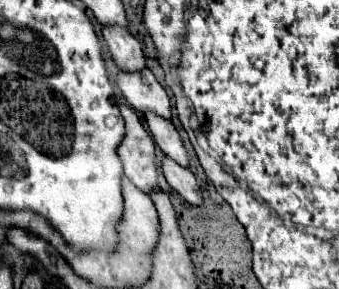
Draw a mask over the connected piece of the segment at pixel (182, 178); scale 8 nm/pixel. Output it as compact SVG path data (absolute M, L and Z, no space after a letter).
M164 155L164 159L162 159L160 167L162 167L162 173L164 173L168 185L170 185L174 191L178 191L188 203L192 203L192 205L196 205L196 207L202 205L202 193L200 193L198 181L196 181L194 173L192 173L188 167L178 165L176 161L172 161L172 159L166 157L166 155Z

